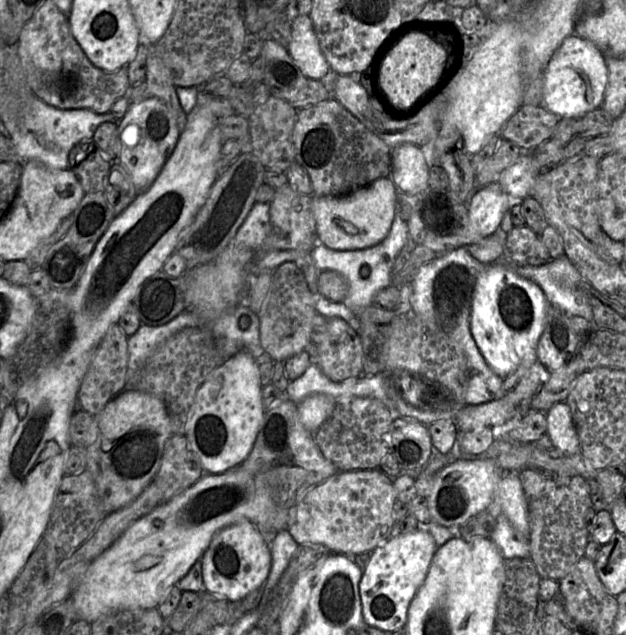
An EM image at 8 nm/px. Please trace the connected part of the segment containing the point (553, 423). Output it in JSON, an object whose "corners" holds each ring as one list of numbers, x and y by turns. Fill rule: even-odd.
{"corners":[[566,401,555,403,547,412,546,434,554,447,567,454,581,453,581,443]]}

